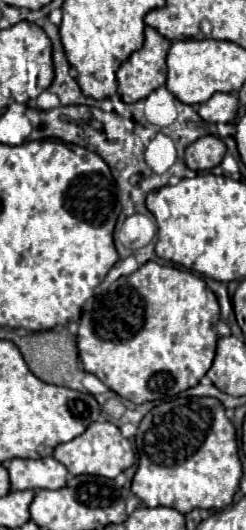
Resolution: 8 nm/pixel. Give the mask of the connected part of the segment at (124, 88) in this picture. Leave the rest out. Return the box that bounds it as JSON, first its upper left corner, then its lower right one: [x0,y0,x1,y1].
[116,26,170,102]

